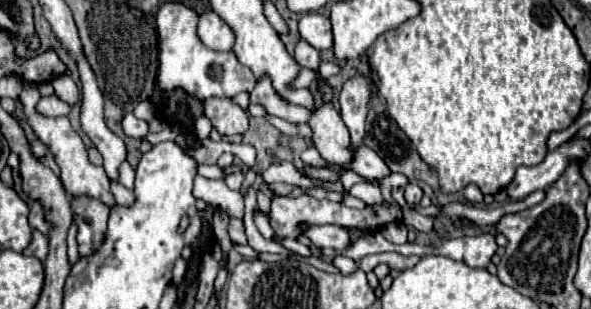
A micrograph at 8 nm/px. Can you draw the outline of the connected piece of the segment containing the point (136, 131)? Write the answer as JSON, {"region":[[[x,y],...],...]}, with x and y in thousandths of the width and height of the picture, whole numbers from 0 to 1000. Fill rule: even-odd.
{"region":[[[213,369],[213,375],[210,375],[206,414],[210,414],[210,434],[213,434],[213,440],[223,440],[223,447],[244,447],[244,440],[254,427],[250,395],[234,388],[227,369]]]}

